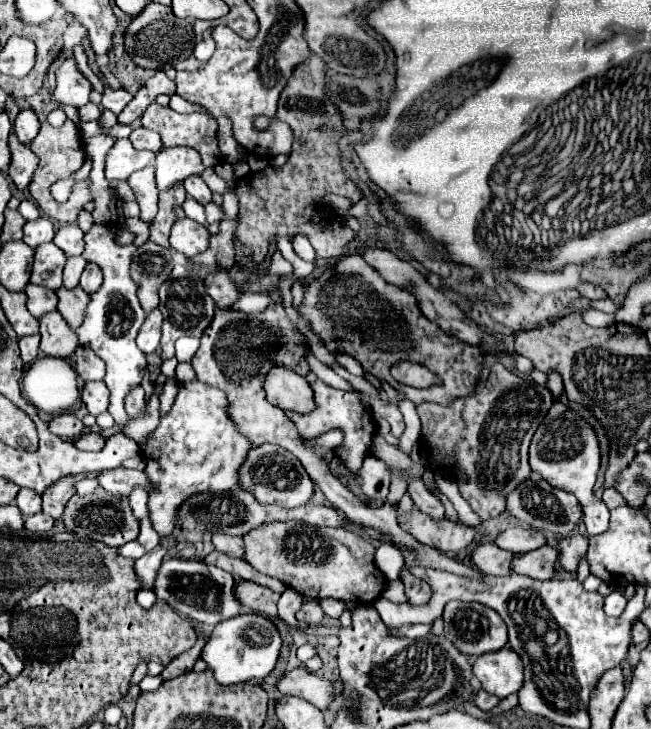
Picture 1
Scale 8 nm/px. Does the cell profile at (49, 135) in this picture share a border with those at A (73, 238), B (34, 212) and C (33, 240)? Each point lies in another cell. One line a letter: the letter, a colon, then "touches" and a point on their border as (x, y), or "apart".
A: touches (67, 223)
B: touches (38, 206)
C: touches (50, 218)

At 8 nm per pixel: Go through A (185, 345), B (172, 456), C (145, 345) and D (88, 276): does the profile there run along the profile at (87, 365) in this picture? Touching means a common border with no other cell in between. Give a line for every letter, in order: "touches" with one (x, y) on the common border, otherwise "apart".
A: apart
B: apart
C: apart
D: apart

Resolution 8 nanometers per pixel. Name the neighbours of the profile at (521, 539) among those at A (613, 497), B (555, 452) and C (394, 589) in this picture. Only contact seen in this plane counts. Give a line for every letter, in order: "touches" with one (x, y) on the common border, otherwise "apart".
A: apart
B: apart
C: apart

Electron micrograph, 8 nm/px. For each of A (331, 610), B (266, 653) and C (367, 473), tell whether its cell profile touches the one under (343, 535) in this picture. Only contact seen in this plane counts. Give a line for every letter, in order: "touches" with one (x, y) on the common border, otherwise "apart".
A: touches (332, 598)
B: apart
C: apart

